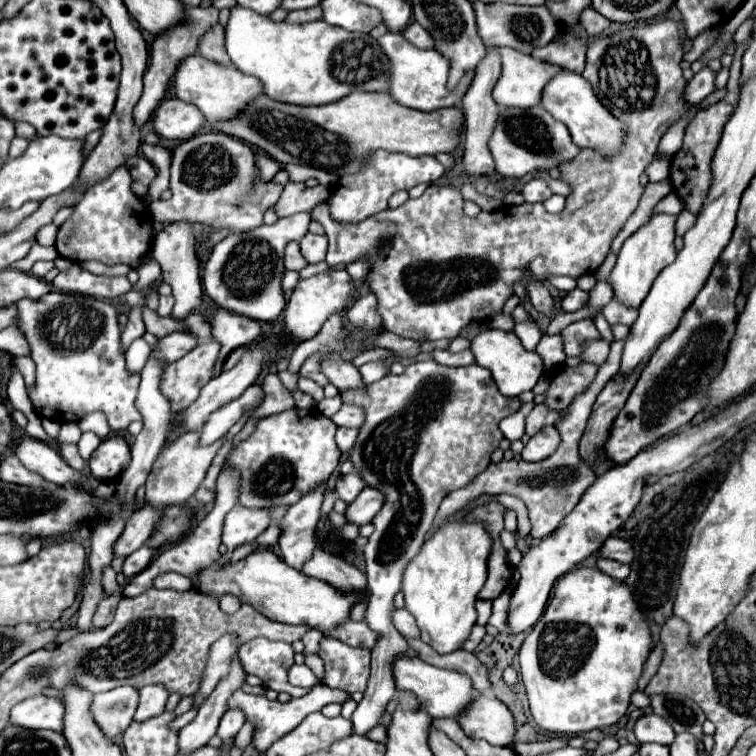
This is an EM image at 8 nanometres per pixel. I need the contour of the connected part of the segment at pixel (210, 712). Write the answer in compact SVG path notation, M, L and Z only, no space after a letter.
M233 656L229 674L221 678L221 682L211 692L211 696L199 706L197 718L179 730L179 750L181 752L193 752L205 746L211 740L211 736L215 736L219 720L227 712L227 702L231 694L245 684L245 678L247 678L247 672L243 670L239 658Z

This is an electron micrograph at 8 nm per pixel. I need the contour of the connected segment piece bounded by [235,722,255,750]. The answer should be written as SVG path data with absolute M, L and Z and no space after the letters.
M247 722L247 724L245 724L245 726L239 730L239 734L235 736L235 744L237 744L241 750L243 750L243 748L245 748L245 746L251 742L253 730L255 730L255 728L253 728L253 724L251 724L251 722Z

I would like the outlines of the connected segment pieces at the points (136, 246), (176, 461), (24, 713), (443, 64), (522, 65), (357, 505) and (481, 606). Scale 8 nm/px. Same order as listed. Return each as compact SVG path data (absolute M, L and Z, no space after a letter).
M125 166L117 168L109 180L89 188L83 198L73 206L73 214L63 222L57 232L57 252L73 262L97 260L107 266L127 264L133 266L145 258L153 244L153 216L149 206L131 190L131 176Z
M187 432L181 438L177 438L173 444L163 448L163 452L155 460L153 470L147 478L145 506L139 512L133 512L133 516L127 520L125 532L119 536L119 540L115 544L115 556L129 556L137 548L141 548L149 540L149 534L153 532L155 524L161 520L161 514L165 512L165 508L185 504L195 494L195 490L201 486L215 454L227 442L227 438L223 436L221 440L217 440L215 444L209 444L209 446L201 446L199 438L201 438L201 432Z
M35 696L27 698L13 706L11 710L11 724L17 724L21 728L63 728L63 702L59 698L45 698Z
M387 32L379 38L379 46L389 58L389 88L387 94L407 108L415 110L437 110L445 106L455 106L457 96L447 90L447 72L449 62L443 56L437 56L433 50L419 50L407 44L407 40L399 32Z
M497 48L497 52L501 56L503 70L501 70L501 78L497 80L497 84L493 88L493 100L499 106L513 106L513 108L531 108L531 106L537 106L539 98L541 98L543 86L561 70L561 66L547 64L543 60L537 60L537 58L529 56L529 54L517 52L513 48Z
M367 486L355 500L353 504L347 506L345 518L353 524L367 524L375 518L375 514L381 510L381 506L385 504L385 494L373 486Z
M477 600L477 612L479 612L477 624L485 626L487 620L489 620L489 616L491 616L491 602L489 600Z

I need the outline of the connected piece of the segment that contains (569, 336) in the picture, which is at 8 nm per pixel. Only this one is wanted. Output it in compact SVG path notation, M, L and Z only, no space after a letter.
M585 318L585 320L579 320L579 322L569 324L561 332L561 336L563 336L565 354L567 356L577 356L577 358L583 354L587 342L601 340L601 334L597 332L597 328L595 328L595 324L593 324L591 318Z

